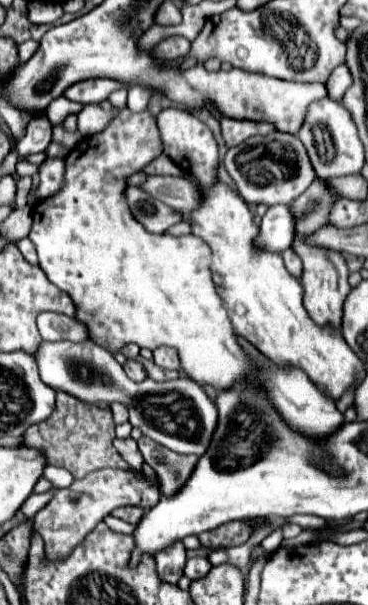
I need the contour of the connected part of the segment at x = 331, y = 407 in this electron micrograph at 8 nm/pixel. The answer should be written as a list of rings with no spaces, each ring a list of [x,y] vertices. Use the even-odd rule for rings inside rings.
[[[128,107],[126,109],[120,109],[118,115],[108,123],[108,127],[96,135],[90,135],[88,139],[84,139],[78,147],[74,147],[68,155],[66,155],[66,173],[64,173],[64,185],[58,193],[54,193],[50,199],[44,199],[40,205],[34,207],[34,225],[32,225],[32,231],[30,231],[30,241],[36,245],[36,251],[38,251],[38,261],[40,261],[40,267],[42,271],[46,273],[46,277],[56,285],[60,287],[64,293],[68,293],[74,303],[76,303],[76,317],[88,325],[88,331],[90,331],[90,339],[96,341],[100,347],[108,349],[110,353],[116,353],[120,351],[120,347],[124,343],[136,343],[138,347],[148,347],[148,349],[156,349],[160,345],[168,345],[168,347],[176,347],[178,349],[178,355],[180,355],[180,367],[188,373],[190,379],[194,379],[198,385],[212,385],[216,389],[228,389],[232,385],[236,385],[238,381],[242,381],[244,377],[252,377],[252,375],[258,375],[258,379],[262,379],[266,385],[264,389],[268,391],[268,397],[270,401],[276,405],[276,409],[280,411],[280,415],[284,417],[284,421],[298,433],[302,435],[308,435],[308,437],[322,437],[322,435],[328,435],[330,431],[336,431],[342,423],[344,423],[344,415],[336,409],[334,401],[322,393],[308,377],[304,371],[300,369],[294,369],[294,367],[278,367],[274,365],[272,371],[256,371],[256,365],[250,361],[250,357],[242,351],[242,347],[238,345],[236,341],[236,331],[228,319],[228,313],[226,309],[222,307],[222,301],[214,289],[214,283],[212,283],[212,275],[210,275],[210,247],[206,247],[206,243],[202,243],[202,239],[194,237],[194,235],[188,235],[188,239],[182,239],[182,237],[174,237],[174,235],[154,235],[154,233],[148,233],[136,219],[134,215],[130,215],[130,207],[126,207],[126,197],[122,197],[122,191],[126,191],[126,179],[132,175],[132,173],[138,173],[142,171],[150,161],[154,161],[156,157],[162,155],[162,139],[158,135],[158,125],[156,125],[156,117],[146,109],[146,111],[140,111],[140,113],[132,113]]]

